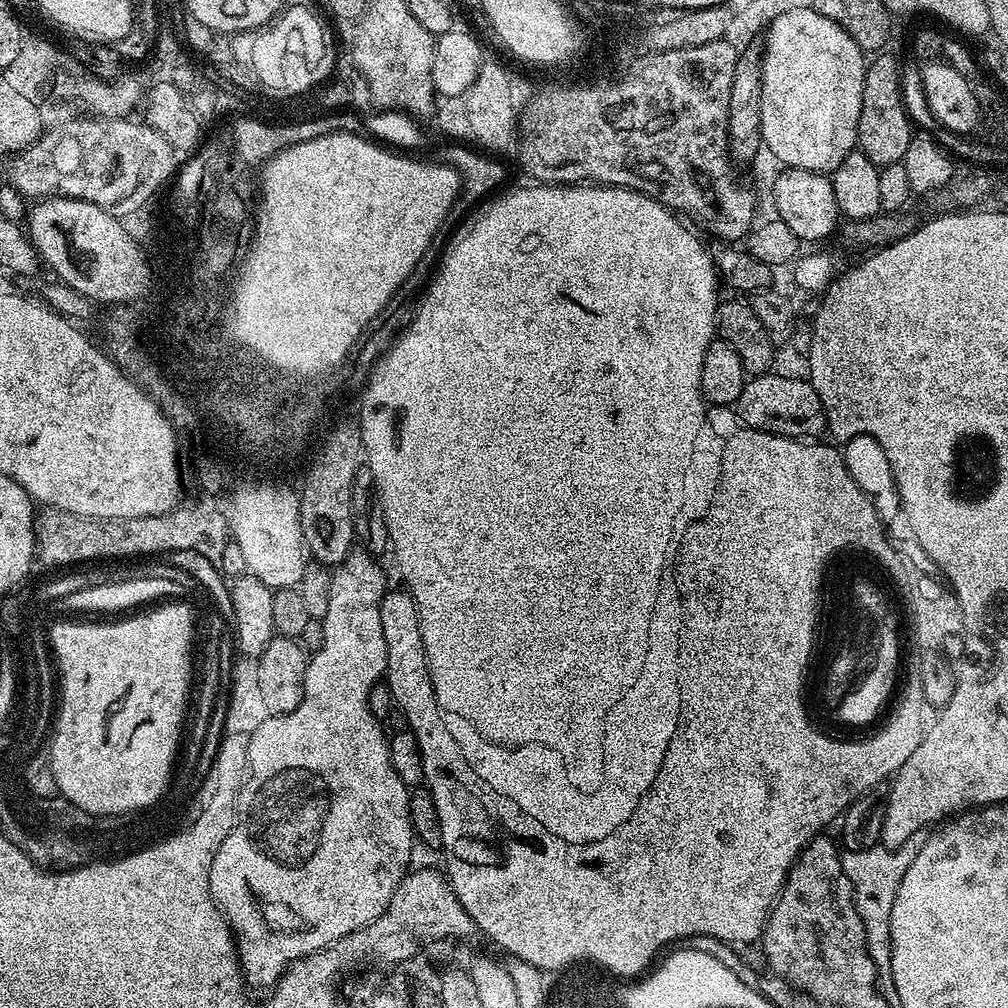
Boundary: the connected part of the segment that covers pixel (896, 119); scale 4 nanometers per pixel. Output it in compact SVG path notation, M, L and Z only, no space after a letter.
M880 54L876 60L867 65L864 73L864 89L862 90L862 114L858 118L859 151L870 158L877 166L901 163L906 154L906 146L910 146L910 138L914 128L908 121L908 112L904 109L904 92L900 89L900 68L892 56Z

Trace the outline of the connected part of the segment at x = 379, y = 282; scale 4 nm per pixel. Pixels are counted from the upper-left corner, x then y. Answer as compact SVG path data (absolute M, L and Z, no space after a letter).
M328 132L325 136L316 137L313 135L306 142L292 145L283 152L277 153L259 173L261 175L260 186L258 182L260 205L254 208L256 233L252 236L252 245L249 246L248 253L243 253L238 264L238 271L231 281L230 293L223 306L222 327L224 326L224 332L230 339L244 348L249 348L254 355L260 356L259 359L264 364L275 361L277 368L285 367L292 370L298 377L320 378L323 372L331 373L348 360L350 353L356 348L356 340L363 334L367 324L383 313L388 301L414 270L415 263L422 258L424 252L433 247L432 239L435 238L440 223L447 218L456 196L458 200L462 192L460 173L455 168L445 163L427 164L424 160L407 160L404 157L407 155L397 154L371 139L368 140L363 140L352 132Z

